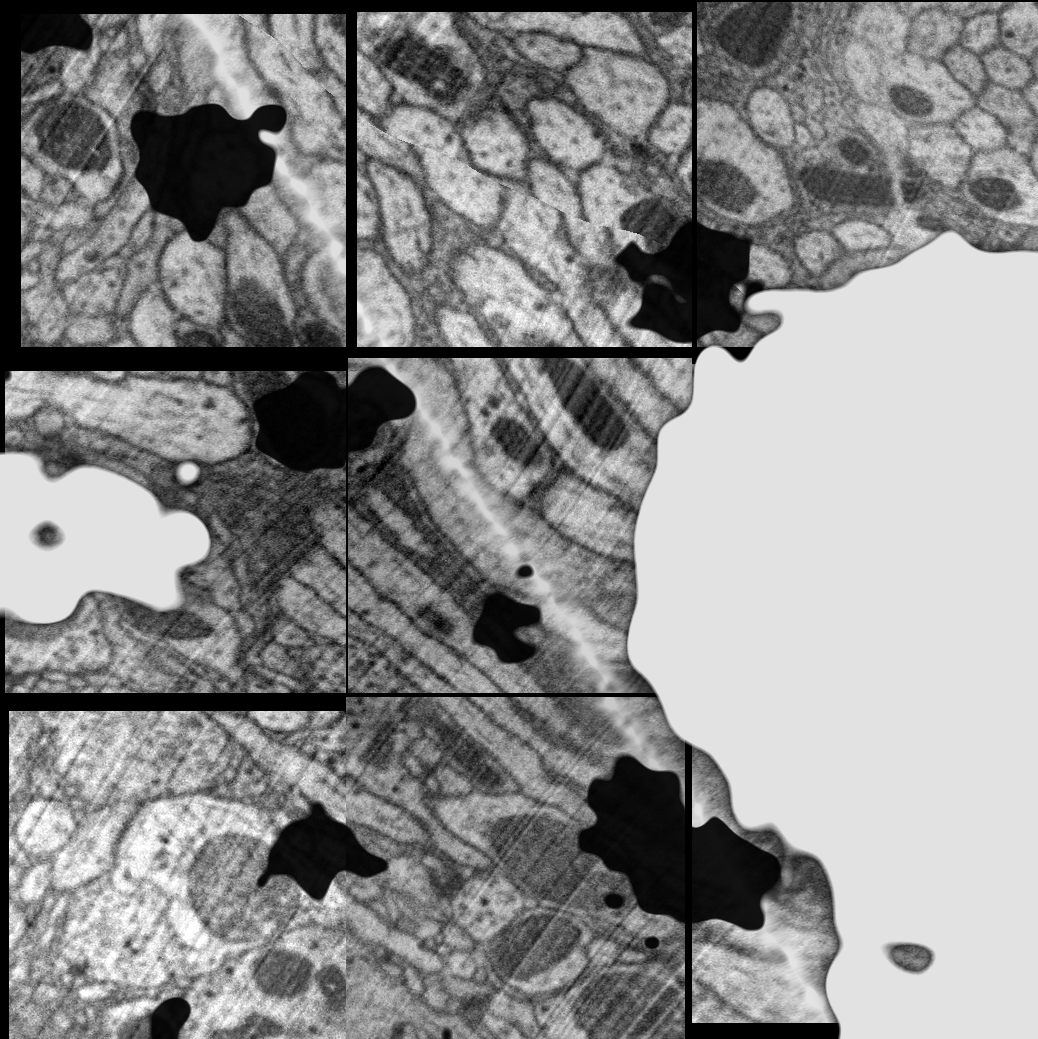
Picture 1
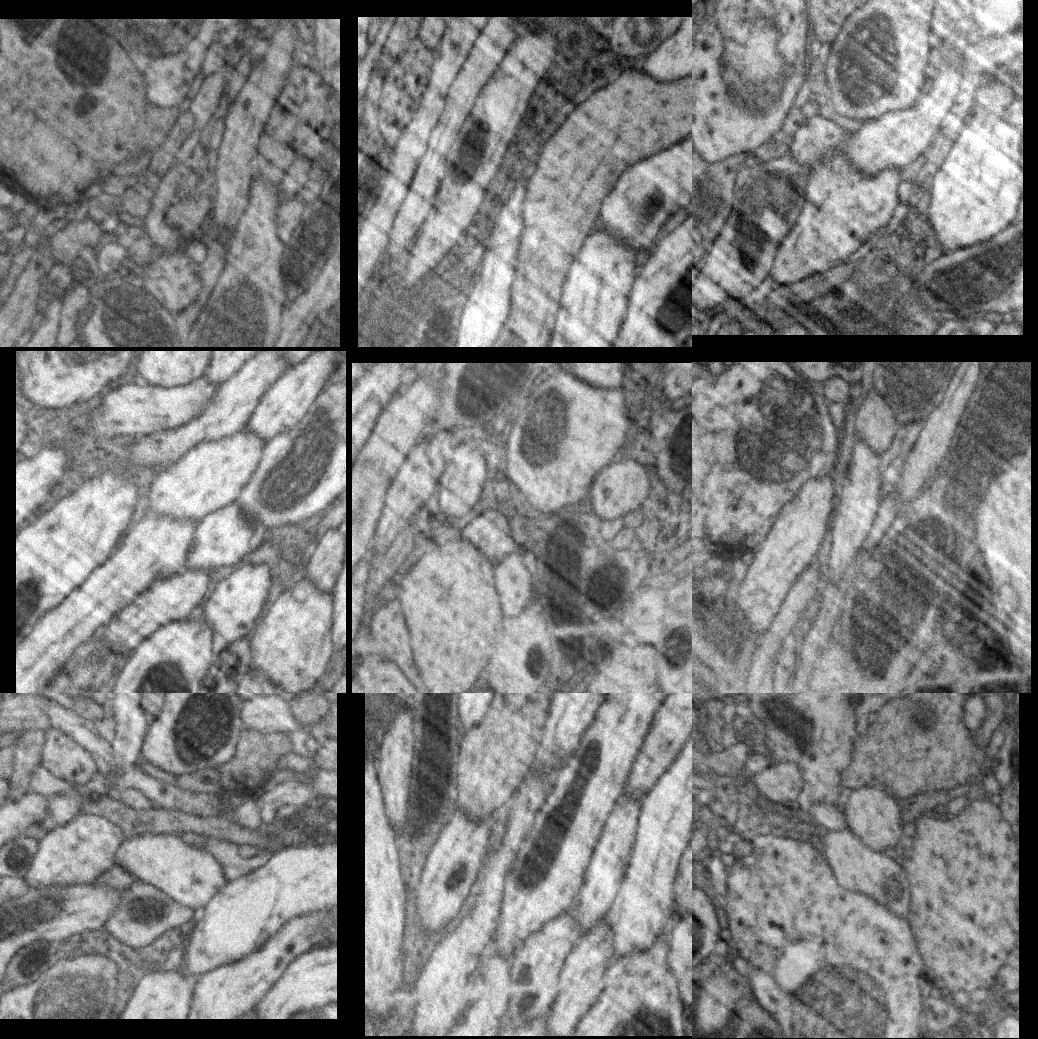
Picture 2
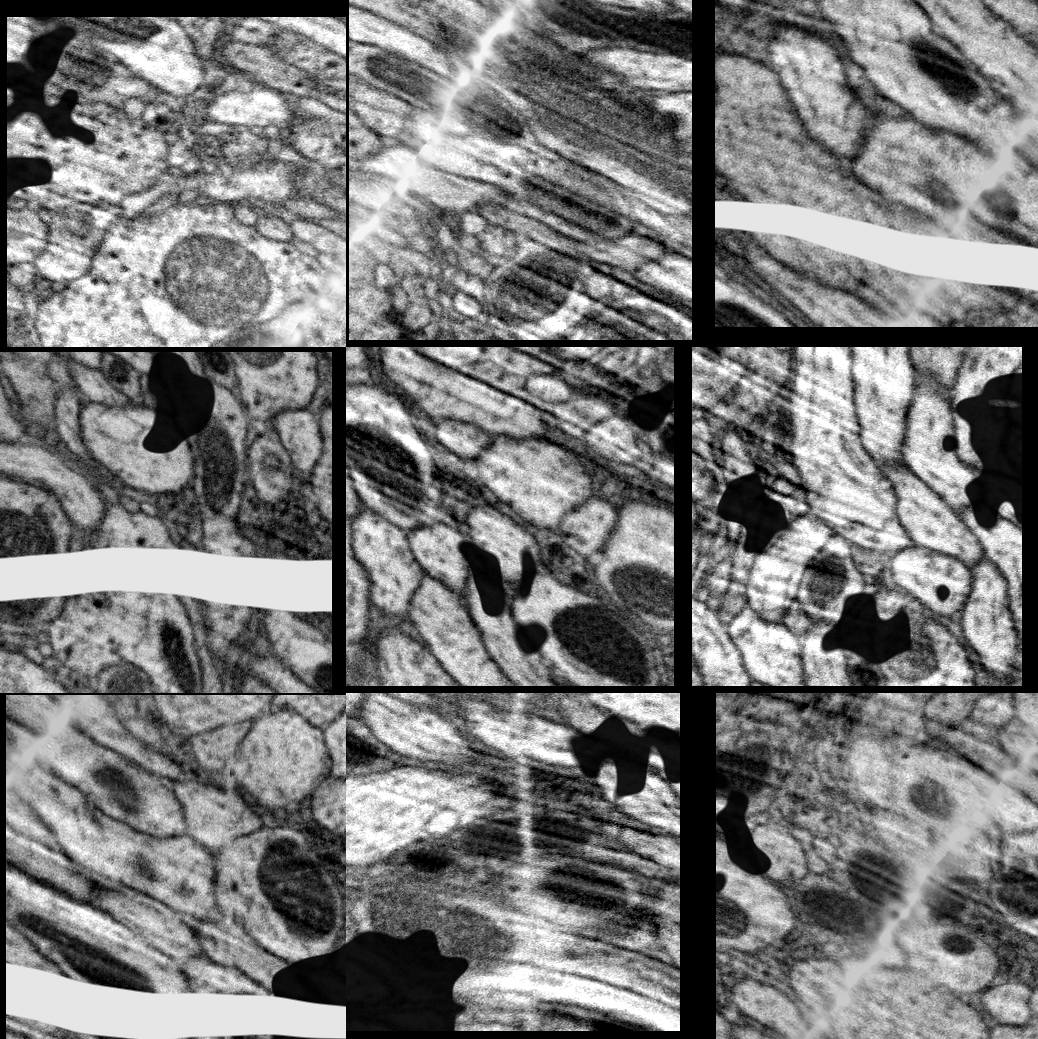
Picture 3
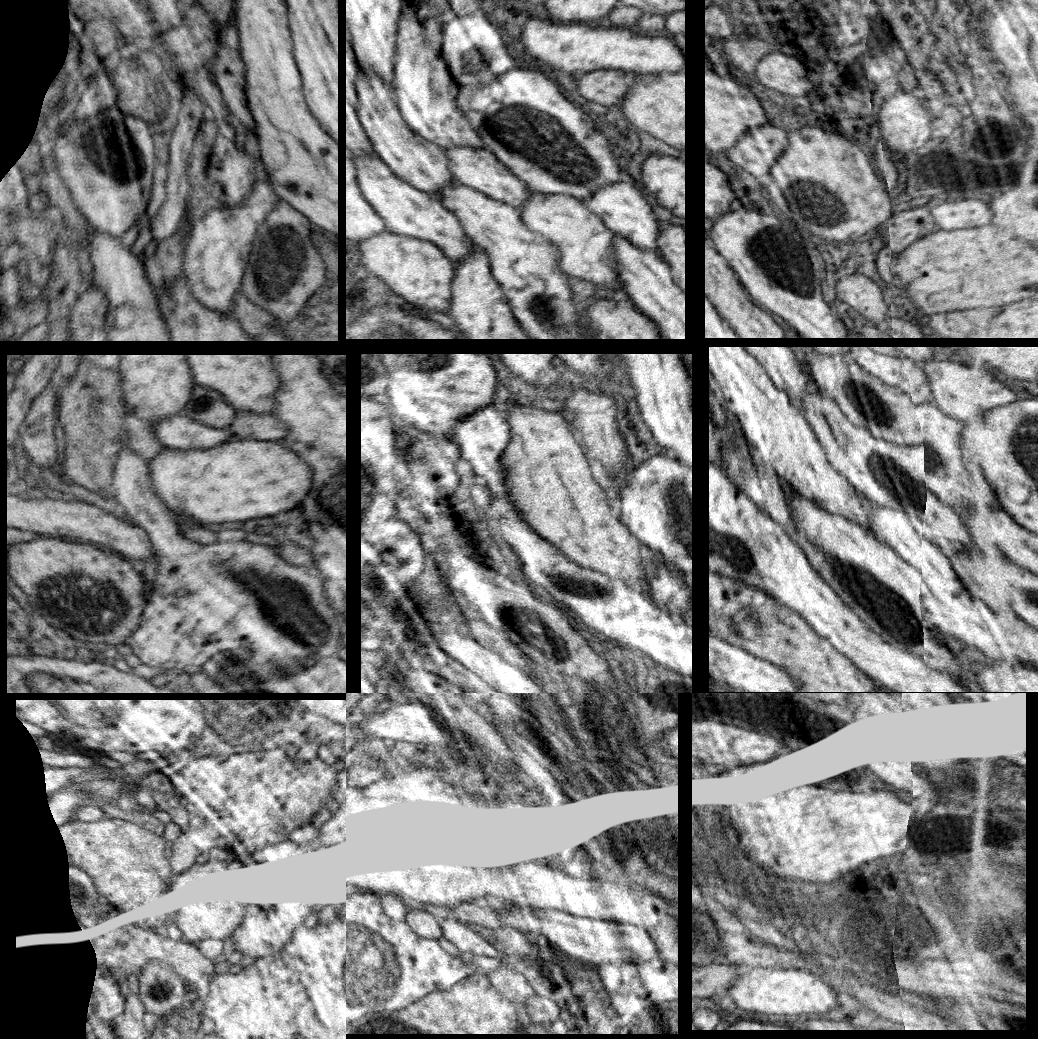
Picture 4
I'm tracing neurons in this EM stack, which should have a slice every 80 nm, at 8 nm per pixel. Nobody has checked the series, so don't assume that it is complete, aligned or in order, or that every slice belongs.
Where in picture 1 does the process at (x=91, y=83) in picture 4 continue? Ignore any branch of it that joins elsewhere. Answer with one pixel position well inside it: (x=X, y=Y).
(x=79, y=68)

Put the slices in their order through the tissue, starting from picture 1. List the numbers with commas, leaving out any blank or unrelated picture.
1, 2, 3, 4

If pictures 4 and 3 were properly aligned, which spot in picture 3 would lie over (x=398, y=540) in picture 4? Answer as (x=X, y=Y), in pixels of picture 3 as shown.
(x=247, y=549)

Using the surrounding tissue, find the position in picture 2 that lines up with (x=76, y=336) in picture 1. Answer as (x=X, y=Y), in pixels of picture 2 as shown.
(x=16, y=743)

